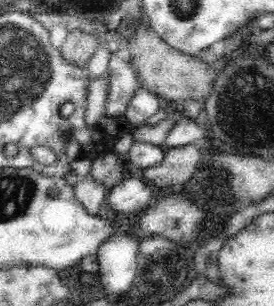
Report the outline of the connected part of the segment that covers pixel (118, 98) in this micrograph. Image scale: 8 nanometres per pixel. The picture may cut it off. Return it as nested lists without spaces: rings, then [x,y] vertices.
[[[111,54],[106,71],[110,75],[108,95],[104,103],[106,113],[124,116],[130,98],[142,85],[138,83],[135,69],[129,62],[129,58],[120,59],[116,54]]]

